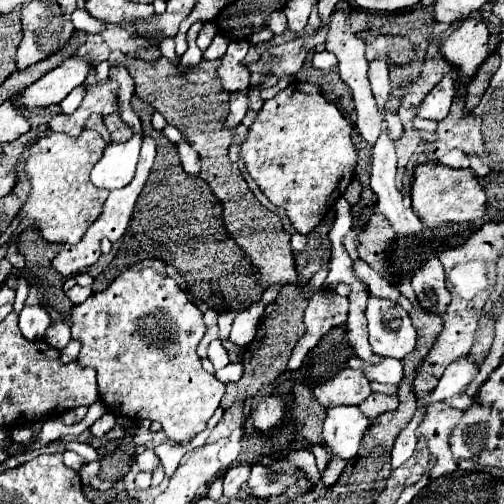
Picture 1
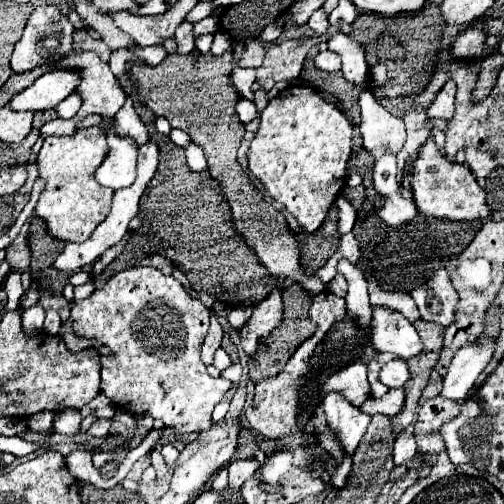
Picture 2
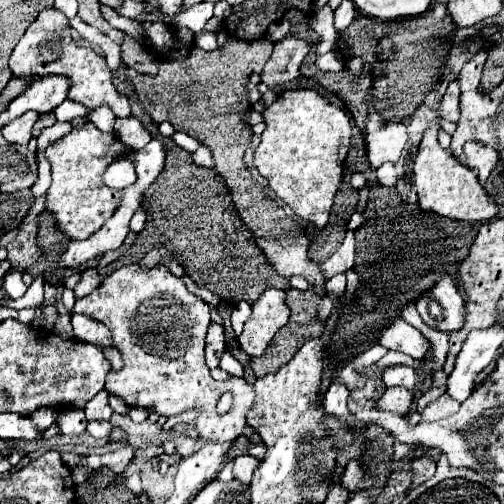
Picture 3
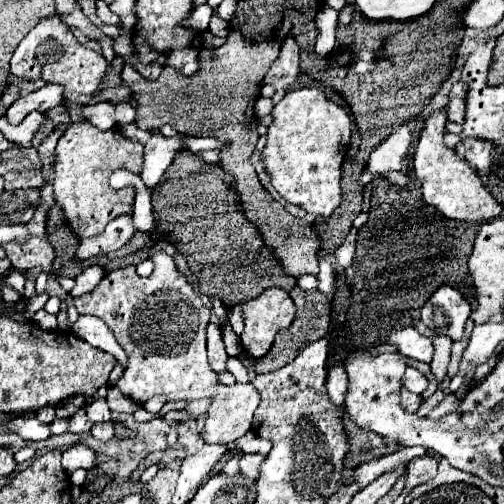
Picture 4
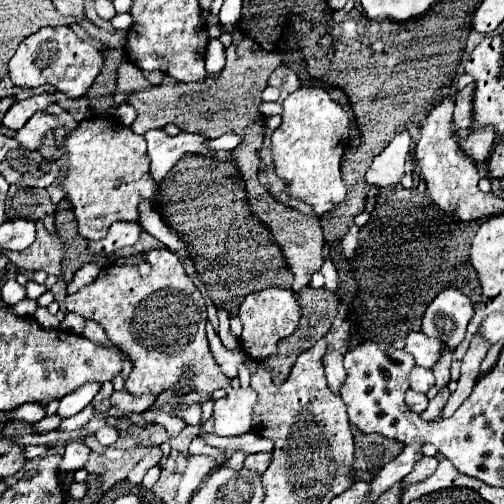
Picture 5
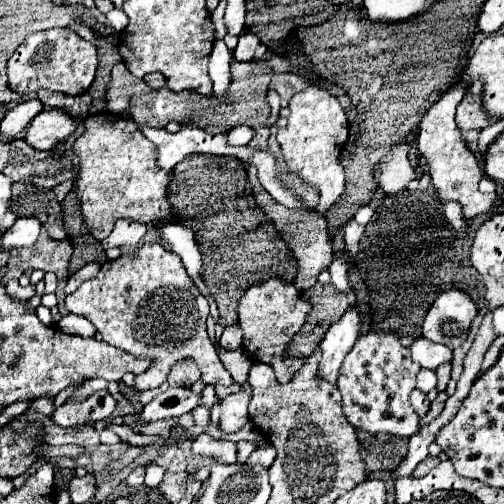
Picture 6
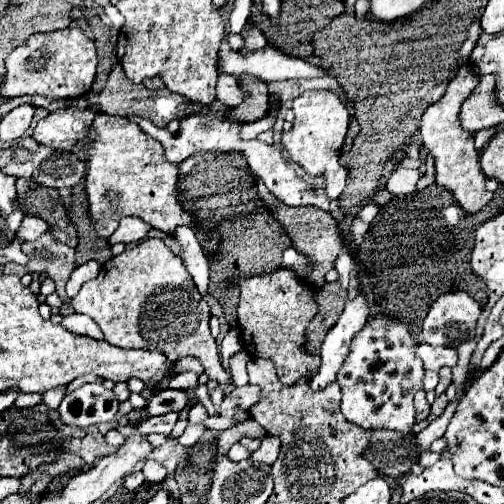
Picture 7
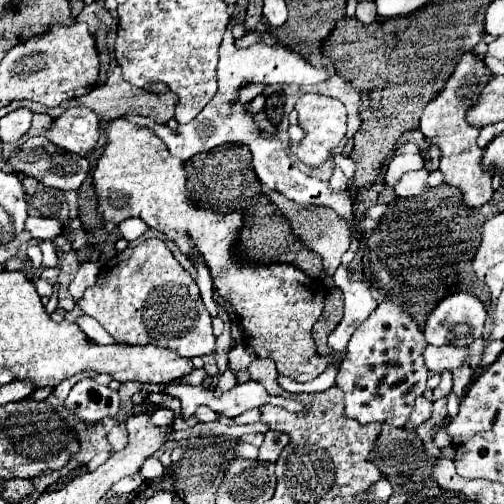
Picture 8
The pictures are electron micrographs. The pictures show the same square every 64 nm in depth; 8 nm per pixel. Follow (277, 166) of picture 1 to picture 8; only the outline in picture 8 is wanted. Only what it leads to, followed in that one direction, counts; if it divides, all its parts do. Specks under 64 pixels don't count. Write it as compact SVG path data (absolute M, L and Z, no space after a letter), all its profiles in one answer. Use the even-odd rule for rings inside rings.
M304 94L304 96L298 98L294 108L298 112L298 126L304 130L306 136L300 142L290 140L290 152L302 164L318 168L334 156L334 148L346 136L346 108L340 100L328 98L328 96L322 96L322 94ZM334 166L332 176L330 176L330 188L332 190L340 190L340 188L346 188L346 186L348 186L348 178L344 176L344 172L340 168Z

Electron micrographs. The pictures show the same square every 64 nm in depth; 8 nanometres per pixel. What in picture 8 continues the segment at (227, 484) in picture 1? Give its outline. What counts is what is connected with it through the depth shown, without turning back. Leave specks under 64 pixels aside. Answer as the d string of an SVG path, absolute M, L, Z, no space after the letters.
M266 432L264 444L260 446L260 452L258 452L258 460L276 462L286 444L288 444L288 436L284 436L280 432Z

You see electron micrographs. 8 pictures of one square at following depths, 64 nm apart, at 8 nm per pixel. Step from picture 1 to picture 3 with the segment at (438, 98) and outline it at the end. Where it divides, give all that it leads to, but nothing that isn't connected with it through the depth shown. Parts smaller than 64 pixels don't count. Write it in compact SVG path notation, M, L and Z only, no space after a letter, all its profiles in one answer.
M450 82L448 84L448 90L442 98L442 102L438 104L438 110L436 114L444 120L450 120L450 122L458 122L460 118L460 110L458 110L458 96L460 96L460 88L456 82Z

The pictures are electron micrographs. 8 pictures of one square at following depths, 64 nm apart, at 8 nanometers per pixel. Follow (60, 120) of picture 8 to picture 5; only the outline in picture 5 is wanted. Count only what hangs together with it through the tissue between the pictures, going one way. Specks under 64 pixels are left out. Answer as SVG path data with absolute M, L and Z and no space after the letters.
M36 112L20 130L16 130L12 134L12 138L16 138L24 148L36 150L44 138L44 134L48 130L52 130L54 126L56 126L56 120L48 112Z

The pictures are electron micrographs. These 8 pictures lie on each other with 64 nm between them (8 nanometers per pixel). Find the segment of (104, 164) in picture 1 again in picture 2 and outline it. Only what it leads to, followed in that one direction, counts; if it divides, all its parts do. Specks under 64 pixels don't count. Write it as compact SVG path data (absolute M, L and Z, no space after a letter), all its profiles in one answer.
M102 116L102 123L107 132L108 154L94 176L100 186L118 190L130 186L136 178L138 144L130 138L120 138L112 134L110 119Z

